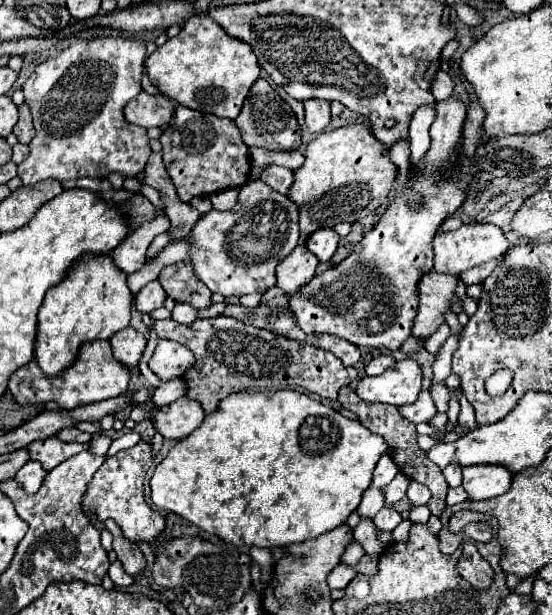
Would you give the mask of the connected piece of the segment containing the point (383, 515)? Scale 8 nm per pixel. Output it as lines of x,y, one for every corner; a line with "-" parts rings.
384,507
376,513
376,517
372,521
374,521
376,529
380,529
380,531
394,531
394,527
402,521
402,517
392,507

